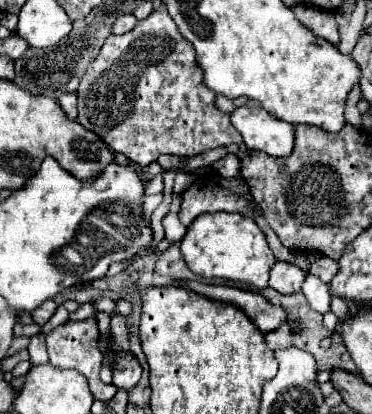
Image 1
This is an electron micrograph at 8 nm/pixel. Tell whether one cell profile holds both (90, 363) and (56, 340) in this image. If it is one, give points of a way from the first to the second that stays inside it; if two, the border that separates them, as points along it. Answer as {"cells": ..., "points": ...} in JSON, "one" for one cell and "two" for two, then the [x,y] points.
{"cells":"one","points":[[74,353]]}

